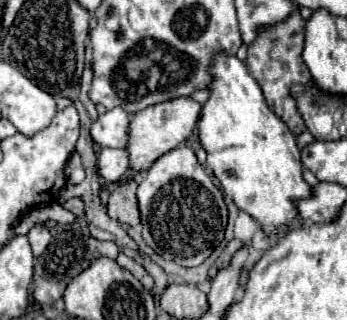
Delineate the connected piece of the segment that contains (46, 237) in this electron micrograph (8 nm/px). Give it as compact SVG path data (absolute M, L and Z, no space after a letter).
M38 223L34 225L30 231L28 231L28 241L30 241L30 247L32 247L32 253L34 257L40 257L44 253L44 249L48 247L48 243L52 241L52 235L48 231L48 227L44 223Z

